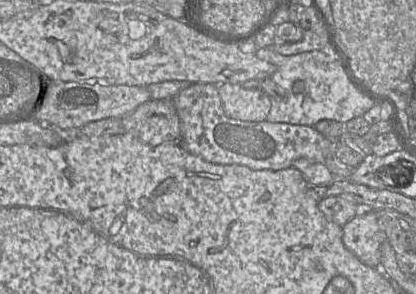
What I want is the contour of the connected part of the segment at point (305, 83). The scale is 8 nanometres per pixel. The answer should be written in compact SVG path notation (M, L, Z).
M256 40L248 48L240 45L244 52L254 52L260 59L276 66L276 71L271 76L272 80L287 91L287 97L282 100L271 98L271 109L266 118L273 123L290 123L296 125L314 126L324 119L346 123L347 121L363 116L375 103L367 96L361 94L348 80L336 56L328 49L302 52L294 55L283 55L272 48L258 48Z

